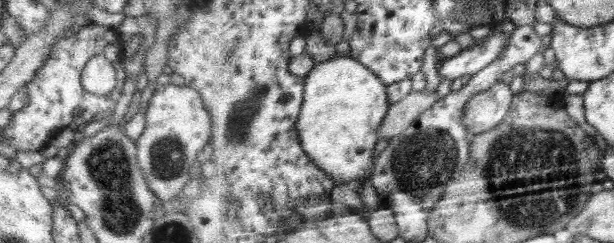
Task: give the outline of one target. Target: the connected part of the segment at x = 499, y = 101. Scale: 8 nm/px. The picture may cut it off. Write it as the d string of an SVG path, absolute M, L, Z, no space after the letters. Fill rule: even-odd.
M504 82L480 92L467 105L463 122L475 134L484 134L500 126L507 118L517 94Z

